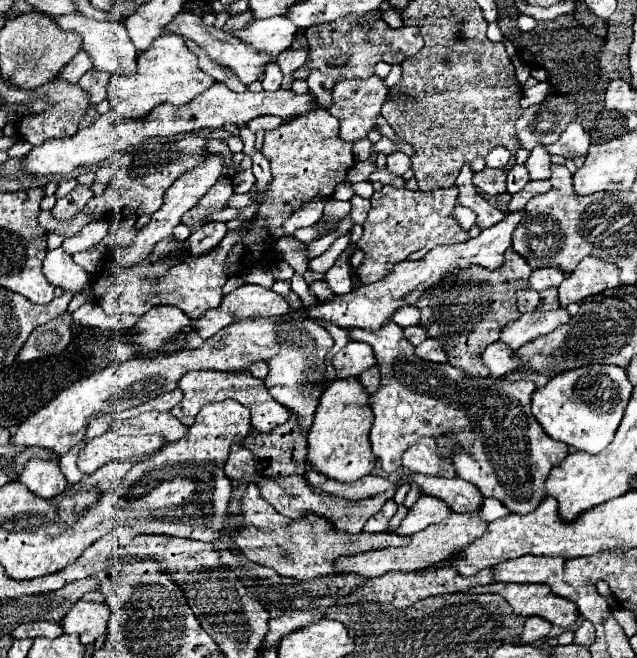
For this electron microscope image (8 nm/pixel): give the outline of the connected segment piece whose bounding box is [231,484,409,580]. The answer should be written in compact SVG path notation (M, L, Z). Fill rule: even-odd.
M249 484L245 494L241 496L241 526L235 526L231 532L231 540L239 546L239 550L255 564L273 568L281 576L291 576L297 580L311 580L321 578L327 574L335 574L333 560L339 556L349 556L357 552L387 548L387 546L403 546L409 542L405 536L397 536L391 532L337 532L331 520L323 516L301 516L301 520L289 520L281 516L273 506L269 506L261 496L255 484Z

